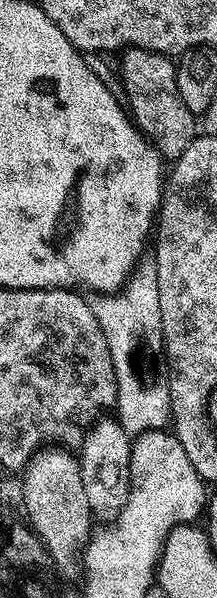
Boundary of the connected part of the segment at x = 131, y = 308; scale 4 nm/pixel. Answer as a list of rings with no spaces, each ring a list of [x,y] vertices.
[[[140,262],[122,293],[95,293],[90,296],[89,302],[113,357],[117,381],[117,401],[113,409],[119,424],[132,437],[144,435],[147,431],[164,430],[171,421],[167,384],[163,381],[150,383],[139,372],[139,350],[142,347],[159,349],[163,346],[161,301],[157,297],[157,269],[154,262]]]

